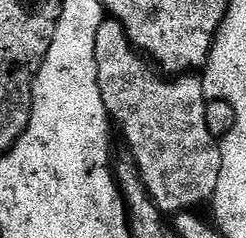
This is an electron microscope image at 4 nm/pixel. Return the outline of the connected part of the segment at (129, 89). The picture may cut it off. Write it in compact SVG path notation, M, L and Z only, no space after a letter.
M109 17L102 22L96 33L96 69L100 77L100 97L104 97L106 112L116 124L117 130L118 127L122 130L122 135L130 146L129 158L134 160L142 174L146 192L158 210L173 217L179 213L193 212L201 203L209 204L216 193L216 181L220 181L222 149L219 140L208 133L208 100L201 78L194 73L181 77L163 77L156 73L155 68L130 44L126 30Z

